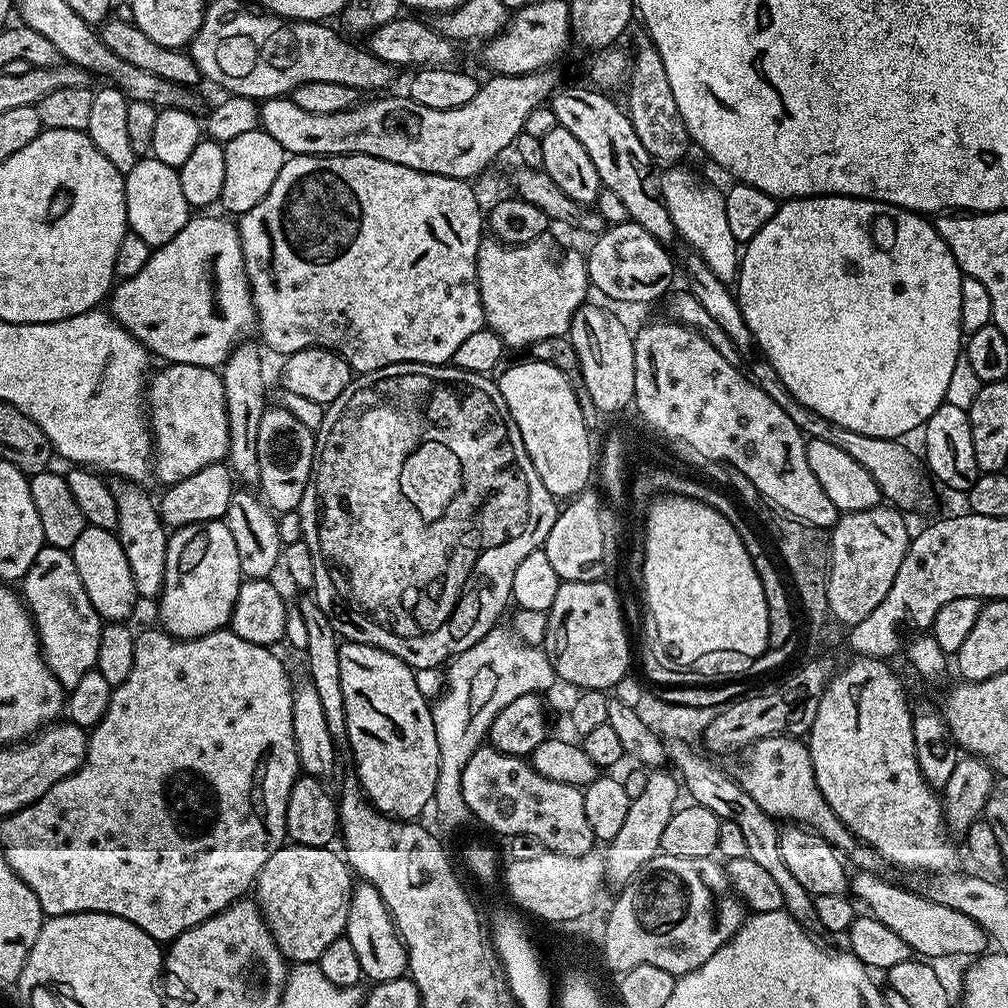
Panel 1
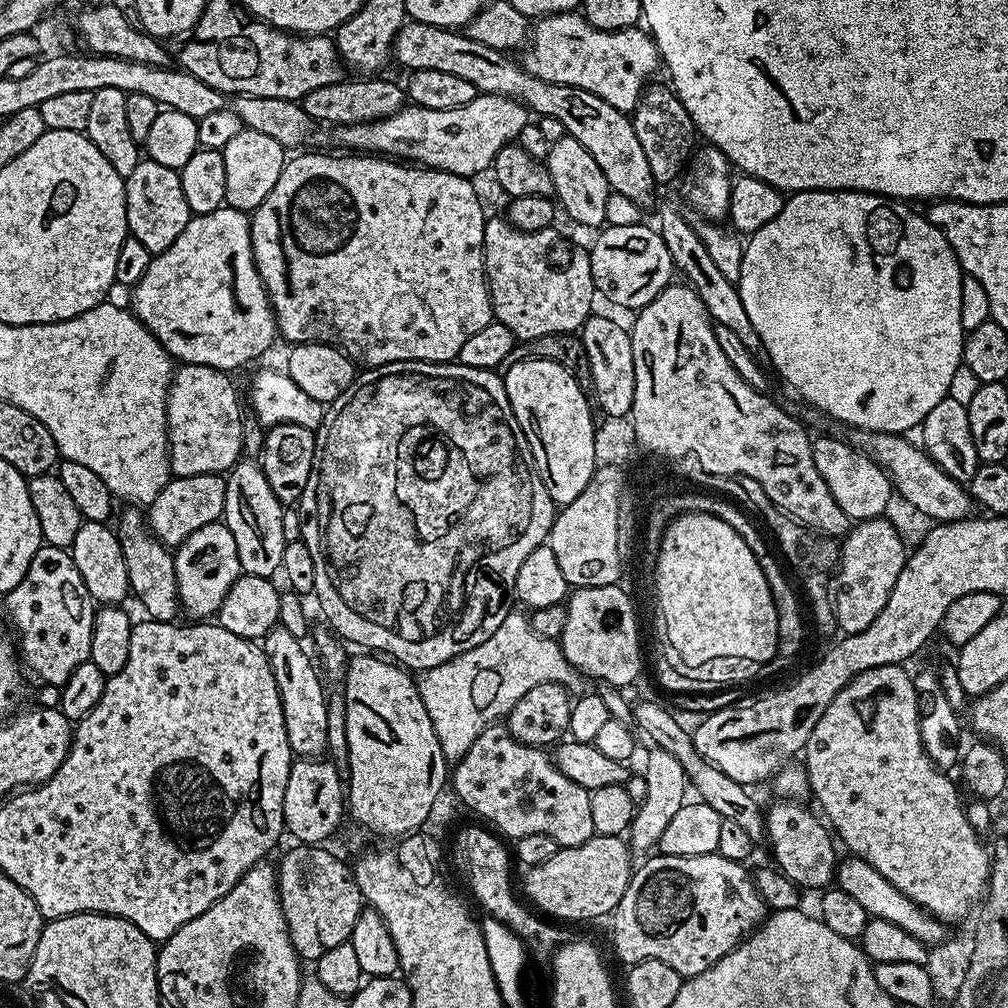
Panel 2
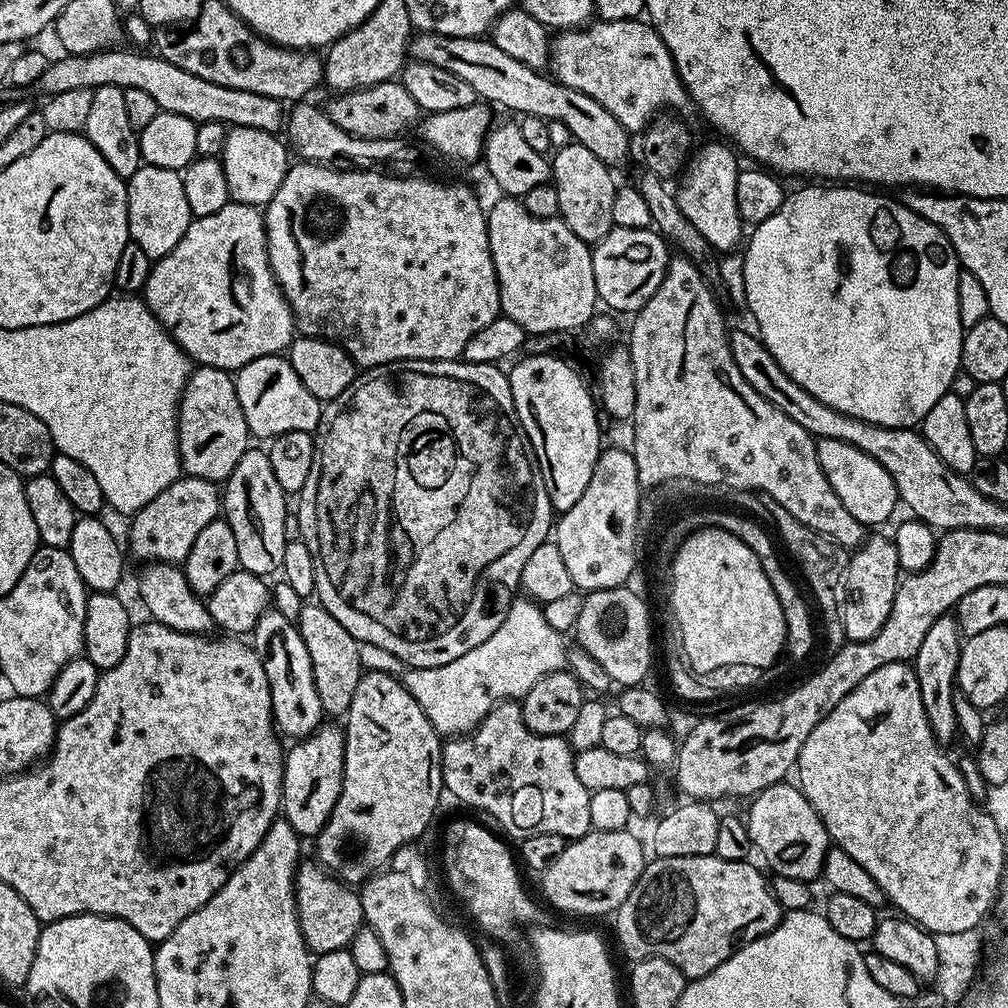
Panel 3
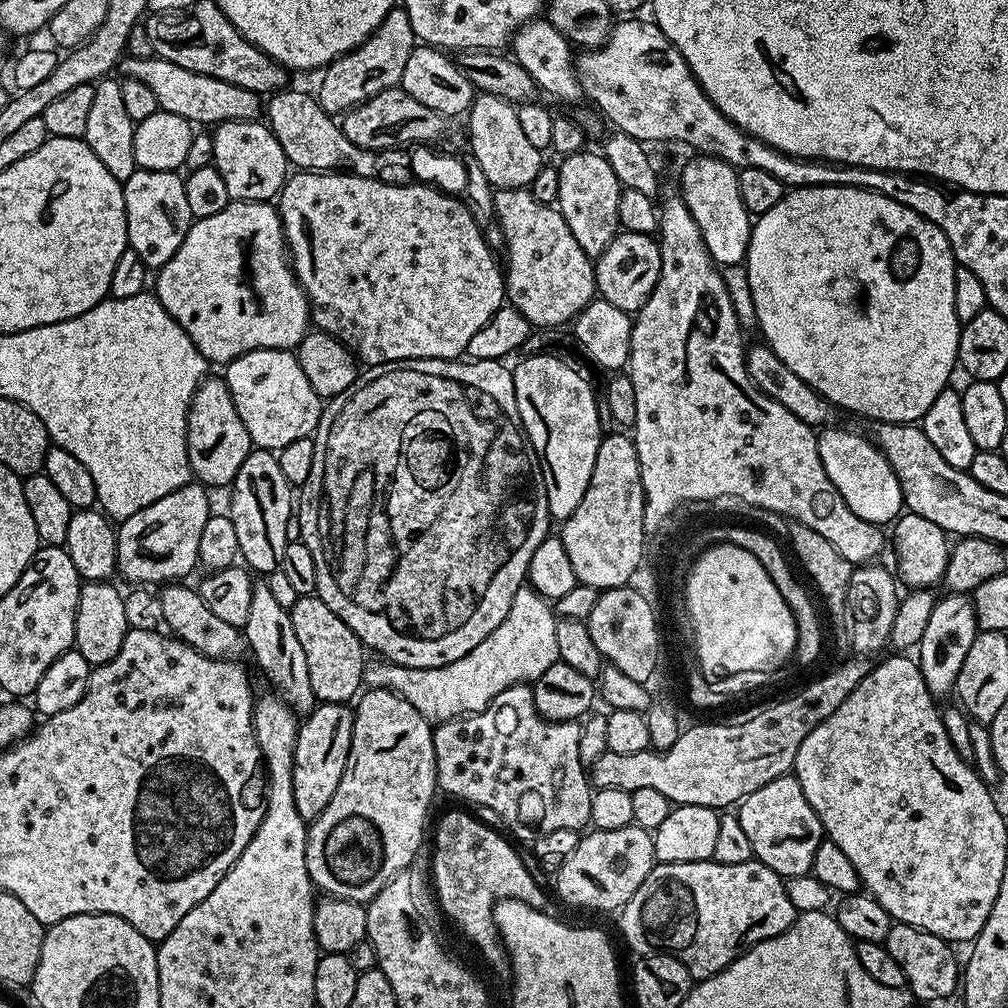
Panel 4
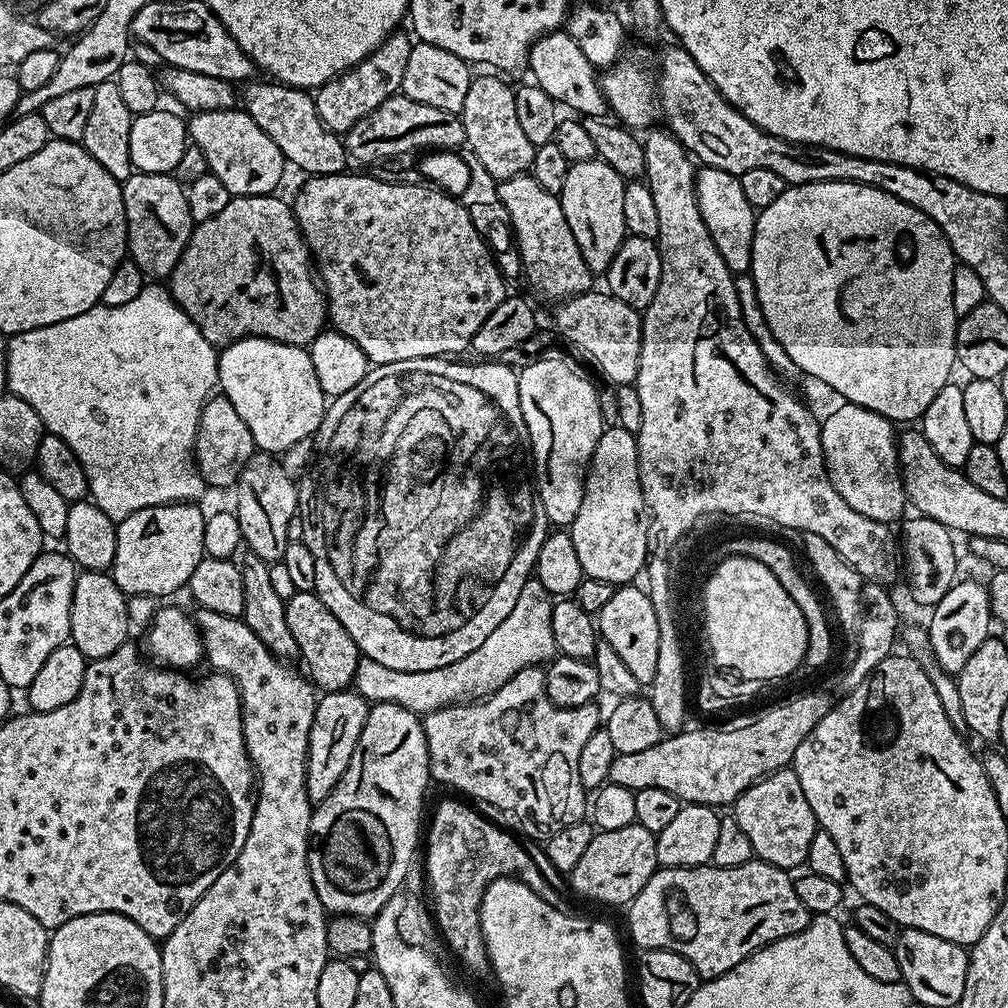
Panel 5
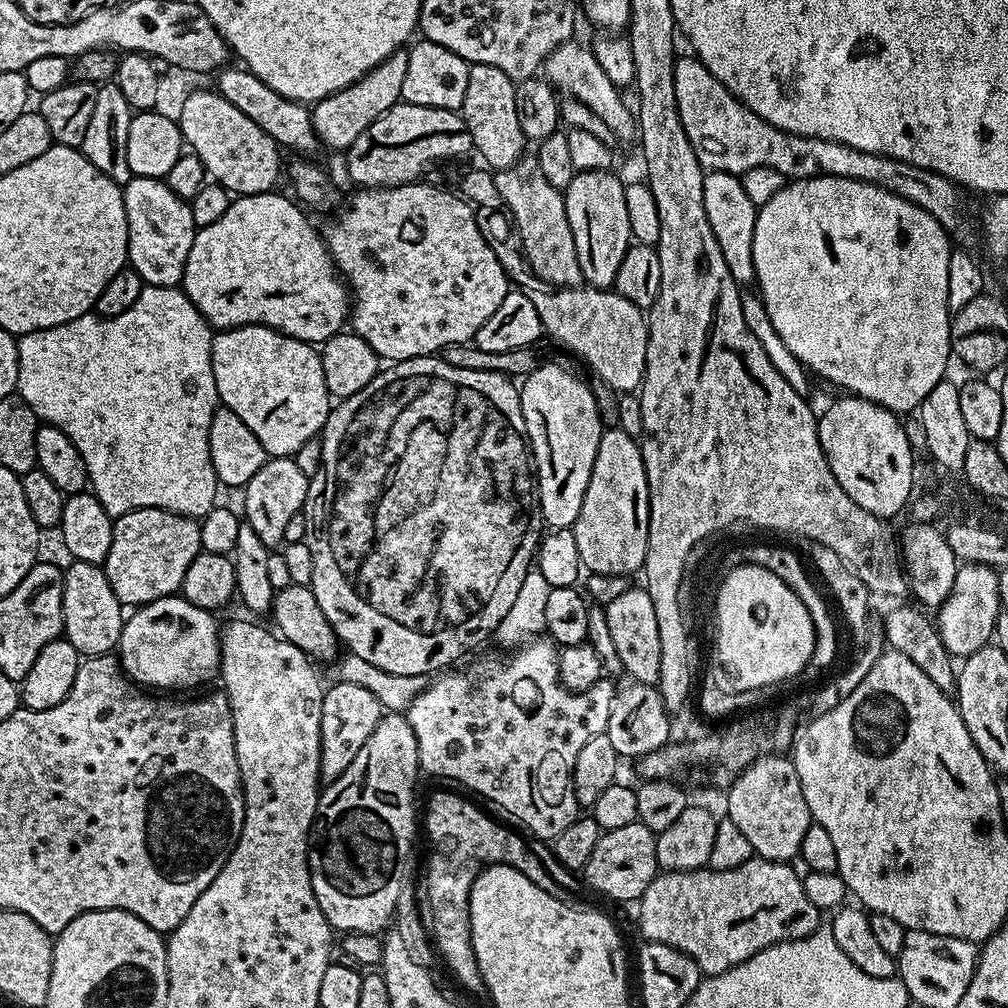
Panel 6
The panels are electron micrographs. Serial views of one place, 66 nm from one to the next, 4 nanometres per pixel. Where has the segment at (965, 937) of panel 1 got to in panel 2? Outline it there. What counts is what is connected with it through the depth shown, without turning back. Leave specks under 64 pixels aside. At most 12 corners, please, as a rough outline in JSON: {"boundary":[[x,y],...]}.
{"boundary":[[848,854],[834,869],[869,918],[894,922],[929,946],[945,939],[937,920]]}

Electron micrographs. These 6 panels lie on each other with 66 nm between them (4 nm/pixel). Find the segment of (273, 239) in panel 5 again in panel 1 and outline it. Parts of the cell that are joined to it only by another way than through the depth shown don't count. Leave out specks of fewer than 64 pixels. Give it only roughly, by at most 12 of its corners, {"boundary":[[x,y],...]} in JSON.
{"boundary":[[193,215],[110,293],[153,357],[219,369],[257,327],[239,227]]}

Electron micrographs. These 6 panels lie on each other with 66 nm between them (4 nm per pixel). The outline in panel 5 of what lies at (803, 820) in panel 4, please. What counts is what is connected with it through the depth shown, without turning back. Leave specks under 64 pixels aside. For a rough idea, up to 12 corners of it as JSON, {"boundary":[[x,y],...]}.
{"boundary":[[791,767],[750,785],[734,815],[759,859],[807,861],[818,825]]}

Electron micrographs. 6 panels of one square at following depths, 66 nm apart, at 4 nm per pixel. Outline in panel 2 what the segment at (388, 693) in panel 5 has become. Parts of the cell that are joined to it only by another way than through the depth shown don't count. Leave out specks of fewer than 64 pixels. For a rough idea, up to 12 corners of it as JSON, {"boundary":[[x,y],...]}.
{"boundary":[[523,611],[419,673],[444,759],[581,673]]}

